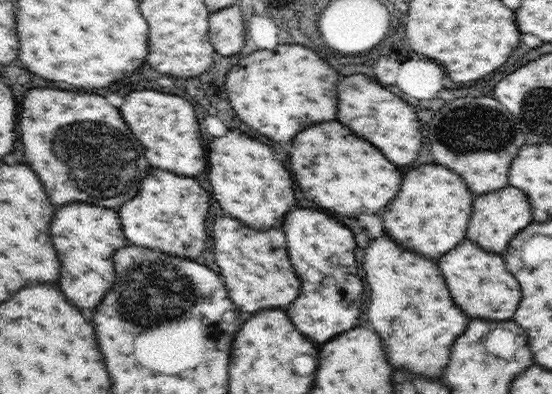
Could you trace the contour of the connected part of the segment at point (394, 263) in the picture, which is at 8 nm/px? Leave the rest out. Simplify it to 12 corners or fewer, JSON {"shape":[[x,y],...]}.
{"shape":[[382,235],[366,315],[398,369],[440,377],[470,319],[438,265]]}

